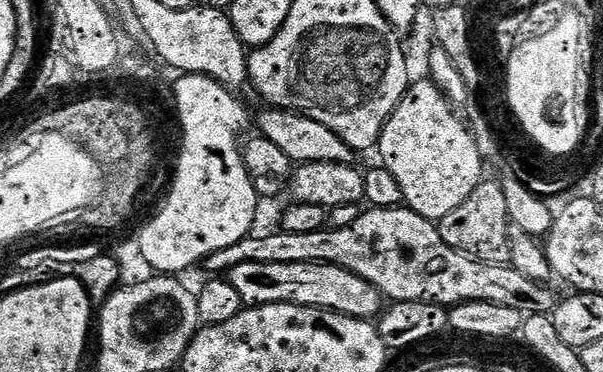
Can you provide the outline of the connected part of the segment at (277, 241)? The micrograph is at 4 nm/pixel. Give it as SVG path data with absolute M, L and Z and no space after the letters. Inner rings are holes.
M399 206L397 208L369 207L363 214L350 222L350 226L334 228L325 226L310 234L294 234L277 230L269 236L249 234L242 242L234 242L234 246L226 246L226 250L218 250L210 254L206 267L212 274L231 273L234 266L242 266L242 262L302 262L303 264L333 264L342 266L368 282L392 302L410 302L425 300L431 304L455 306L466 302L494 302L498 306L516 308L522 314L551 314L560 305L561 293L548 288L547 283L528 278L522 270L513 268L511 264L484 264L475 260L465 252L454 250L454 246L446 246L442 242L439 227L433 221L422 218L413 208Z

